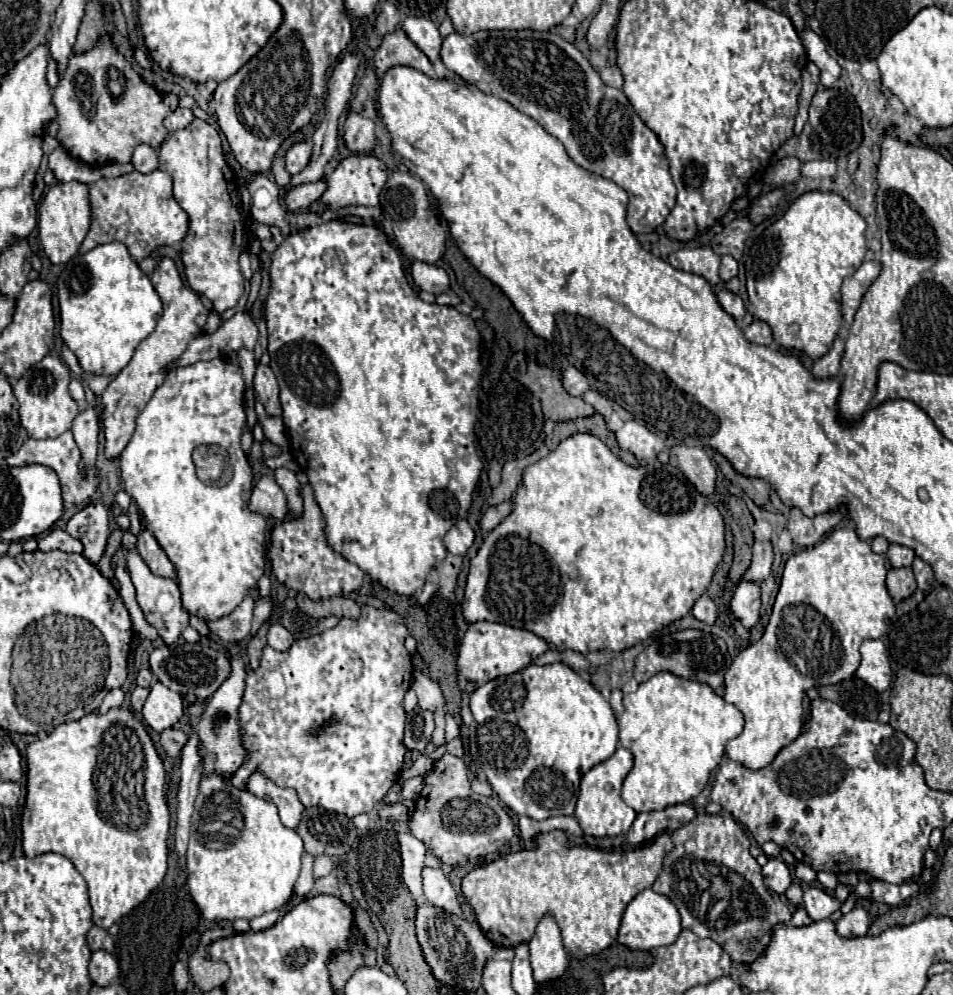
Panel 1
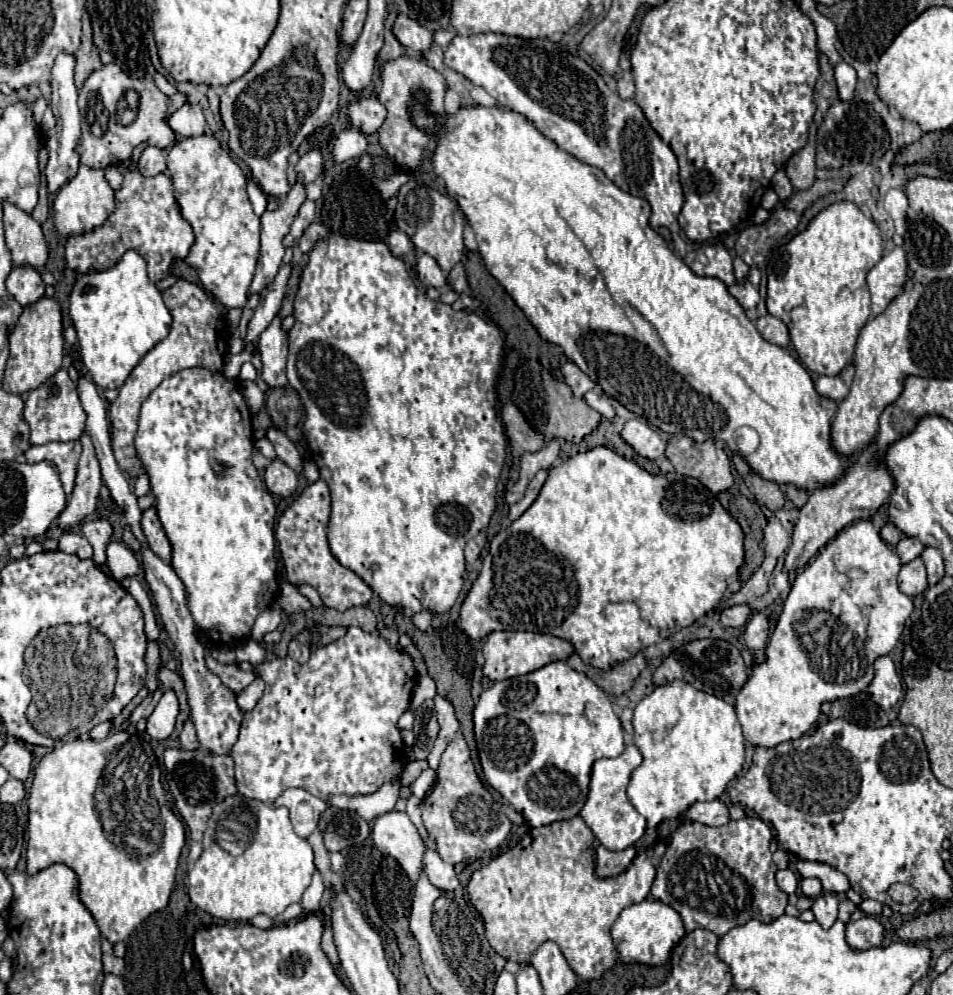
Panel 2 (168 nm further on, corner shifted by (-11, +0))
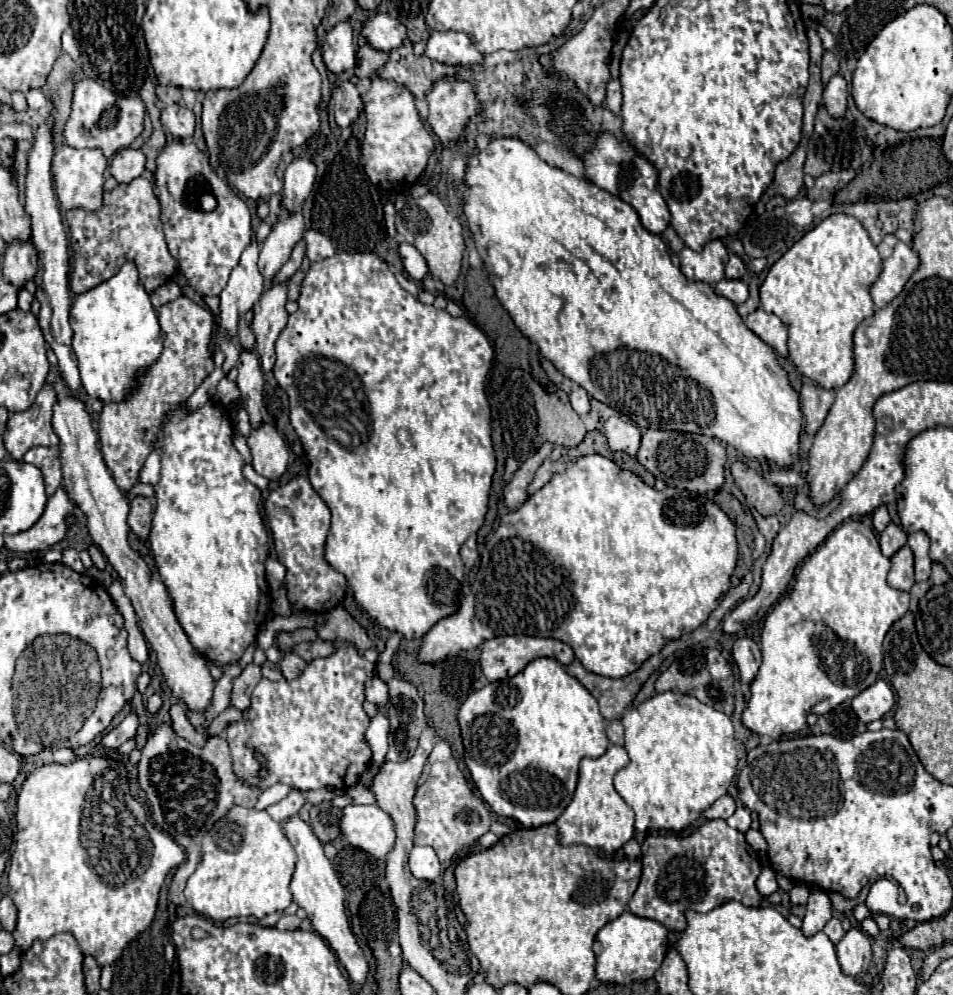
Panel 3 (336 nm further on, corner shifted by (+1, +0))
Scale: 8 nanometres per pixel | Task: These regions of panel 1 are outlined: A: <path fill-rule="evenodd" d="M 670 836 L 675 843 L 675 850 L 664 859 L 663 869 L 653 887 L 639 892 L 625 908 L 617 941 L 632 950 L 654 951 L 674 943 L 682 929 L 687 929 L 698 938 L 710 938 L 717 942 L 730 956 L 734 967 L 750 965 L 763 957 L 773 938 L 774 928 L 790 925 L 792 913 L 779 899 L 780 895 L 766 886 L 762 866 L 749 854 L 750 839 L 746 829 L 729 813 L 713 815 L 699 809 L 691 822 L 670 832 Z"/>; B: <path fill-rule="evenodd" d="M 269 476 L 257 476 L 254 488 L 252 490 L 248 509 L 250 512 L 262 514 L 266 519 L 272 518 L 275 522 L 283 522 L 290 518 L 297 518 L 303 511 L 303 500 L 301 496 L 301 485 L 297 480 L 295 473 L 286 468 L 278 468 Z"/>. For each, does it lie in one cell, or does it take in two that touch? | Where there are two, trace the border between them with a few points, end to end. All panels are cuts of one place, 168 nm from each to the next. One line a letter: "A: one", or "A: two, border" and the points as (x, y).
A: two, border (652, 889), (663, 893), (676, 907), (682, 928)
B: two, border (272, 473), (273, 479), (284, 493), (289, 516)

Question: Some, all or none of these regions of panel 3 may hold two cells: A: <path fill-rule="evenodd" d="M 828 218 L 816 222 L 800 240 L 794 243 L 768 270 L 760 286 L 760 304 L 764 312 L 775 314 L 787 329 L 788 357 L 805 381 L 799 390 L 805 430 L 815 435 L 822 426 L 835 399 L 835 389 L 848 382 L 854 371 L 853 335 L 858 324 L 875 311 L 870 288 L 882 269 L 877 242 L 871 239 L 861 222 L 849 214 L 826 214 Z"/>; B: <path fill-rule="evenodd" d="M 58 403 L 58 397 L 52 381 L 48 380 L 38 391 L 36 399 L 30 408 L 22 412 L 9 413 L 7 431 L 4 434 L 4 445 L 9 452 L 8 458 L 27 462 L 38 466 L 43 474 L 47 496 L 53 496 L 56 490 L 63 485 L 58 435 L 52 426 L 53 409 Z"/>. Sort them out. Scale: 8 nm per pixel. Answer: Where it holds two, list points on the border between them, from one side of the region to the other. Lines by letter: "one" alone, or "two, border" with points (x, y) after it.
A: two, border (805, 380), (808, 379), (834, 389)
B: two, border (58, 446), (32, 445), (23, 454), (22, 460)

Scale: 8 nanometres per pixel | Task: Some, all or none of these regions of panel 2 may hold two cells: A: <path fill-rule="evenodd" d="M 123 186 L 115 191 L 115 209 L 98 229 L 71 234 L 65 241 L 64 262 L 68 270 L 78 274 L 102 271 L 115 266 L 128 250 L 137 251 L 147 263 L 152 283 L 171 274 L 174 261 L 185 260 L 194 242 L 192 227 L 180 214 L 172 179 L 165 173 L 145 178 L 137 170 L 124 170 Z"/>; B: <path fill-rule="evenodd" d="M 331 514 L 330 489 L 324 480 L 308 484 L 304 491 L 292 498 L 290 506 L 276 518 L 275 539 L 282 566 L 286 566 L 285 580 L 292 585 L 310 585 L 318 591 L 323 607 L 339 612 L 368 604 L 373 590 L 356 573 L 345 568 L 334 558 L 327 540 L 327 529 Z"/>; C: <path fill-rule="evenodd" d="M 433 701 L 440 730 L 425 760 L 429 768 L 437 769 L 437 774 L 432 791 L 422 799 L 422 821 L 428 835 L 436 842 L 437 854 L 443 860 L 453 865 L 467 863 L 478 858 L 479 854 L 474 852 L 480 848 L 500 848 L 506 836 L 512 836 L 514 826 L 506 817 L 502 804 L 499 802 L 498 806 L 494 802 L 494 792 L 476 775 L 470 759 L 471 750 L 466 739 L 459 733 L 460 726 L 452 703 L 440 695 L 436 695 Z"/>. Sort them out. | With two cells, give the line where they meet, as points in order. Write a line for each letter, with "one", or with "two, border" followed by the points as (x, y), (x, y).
A: one
B: one
C: two, border (458, 732), (441, 753), (437, 768)

